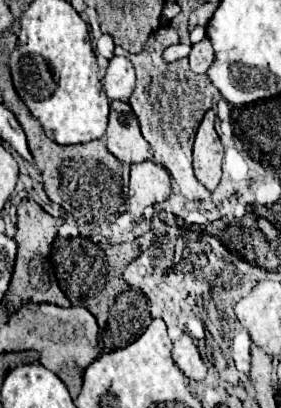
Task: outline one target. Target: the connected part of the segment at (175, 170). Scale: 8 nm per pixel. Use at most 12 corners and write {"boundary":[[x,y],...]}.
{"boundary":[[161,26],[131,60],[129,98],[155,162],[189,200],[197,126],[219,94],[187,58],[163,62],[177,32]]}

